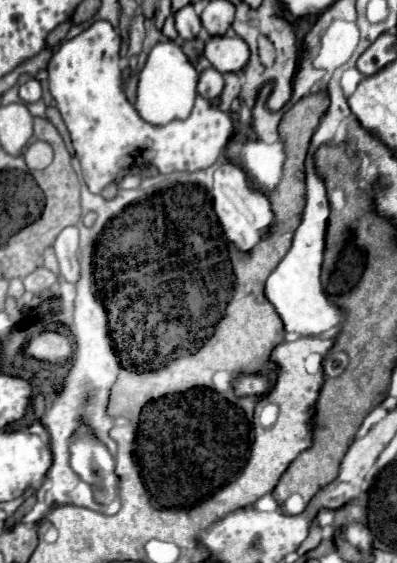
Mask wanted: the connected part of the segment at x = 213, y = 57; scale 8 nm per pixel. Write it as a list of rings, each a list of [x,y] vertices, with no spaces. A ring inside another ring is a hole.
[[[210,37],[204,47],[204,57],[220,73],[240,73],[248,65],[250,47],[240,37]]]

